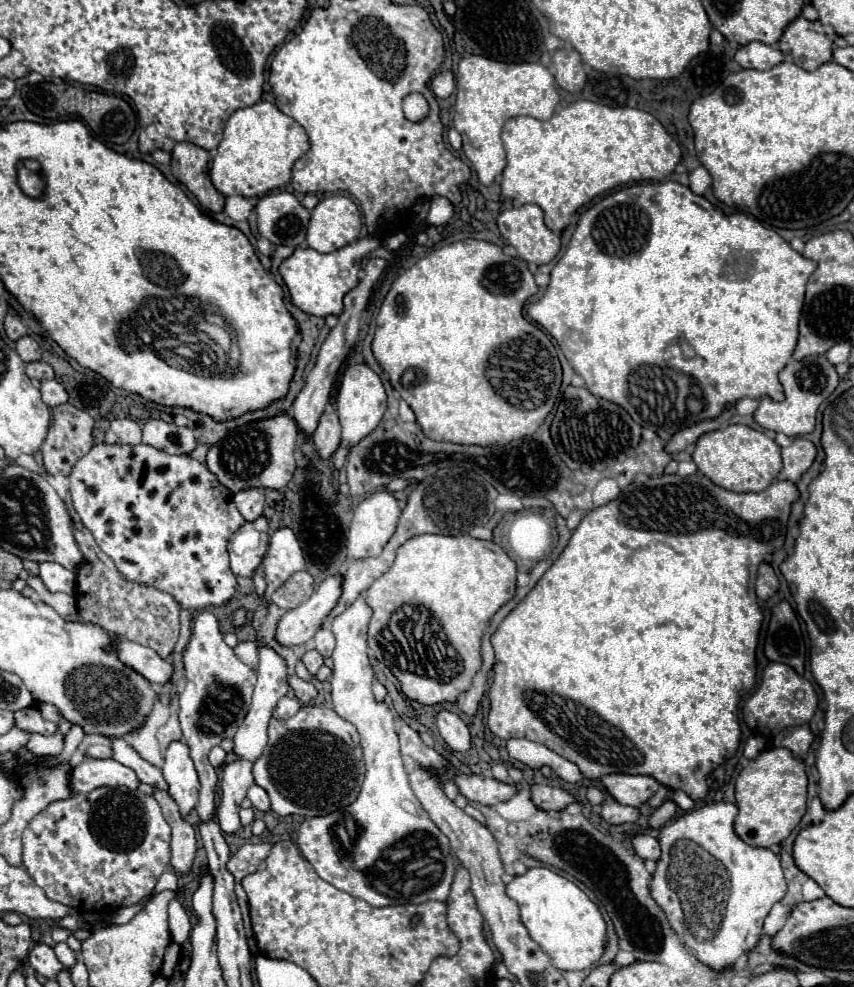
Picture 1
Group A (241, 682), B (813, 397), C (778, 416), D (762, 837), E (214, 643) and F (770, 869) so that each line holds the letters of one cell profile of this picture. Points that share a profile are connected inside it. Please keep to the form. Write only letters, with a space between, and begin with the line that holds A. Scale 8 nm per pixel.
A E
B C
D
F

